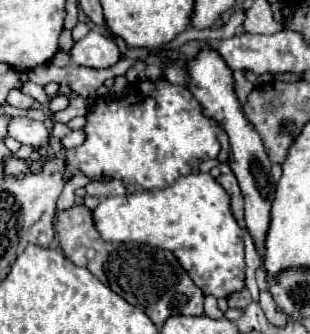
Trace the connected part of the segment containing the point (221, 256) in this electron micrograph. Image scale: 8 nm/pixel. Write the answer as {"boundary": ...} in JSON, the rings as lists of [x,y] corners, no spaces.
{"boundary":[[[196,173],[180,177],[172,187],[144,191],[144,193],[128,193],[120,197],[104,197],[100,205],[92,211],[96,229],[100,231],[102,239],[108,241],[134,241],[134,243],[148,243],[152,247],[172,251],[180,265],[188,271],[190,279],[204,291],[204,295],[214,297],[228,297],[234,291],[244,289],[244,231],[236,223],[230,199],[224,187],[210,175],[210,173]]]}

